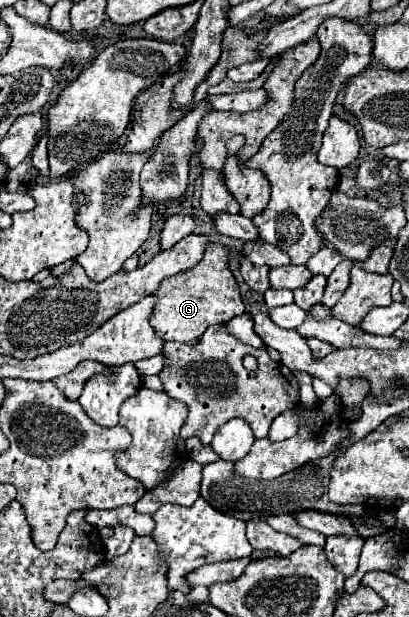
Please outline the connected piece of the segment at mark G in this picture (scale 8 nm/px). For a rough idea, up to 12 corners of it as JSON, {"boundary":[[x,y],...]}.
{"boundary":[[208,243],[160,283],[150,325],[196,345],[244,313],[228,251]]}

